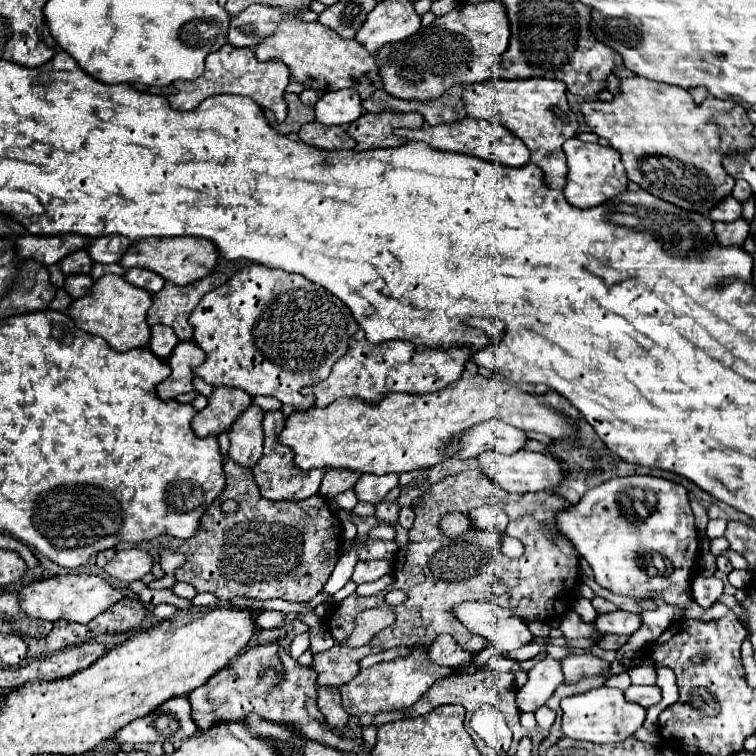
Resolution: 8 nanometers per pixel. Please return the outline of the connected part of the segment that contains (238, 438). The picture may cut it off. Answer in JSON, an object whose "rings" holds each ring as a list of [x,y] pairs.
{"rings":[[[252,404],[230,428],[228,456],[244,468],[254,468],[262,456],[262,444],[264,444],[262,420],[264,420],[264,410]]]}

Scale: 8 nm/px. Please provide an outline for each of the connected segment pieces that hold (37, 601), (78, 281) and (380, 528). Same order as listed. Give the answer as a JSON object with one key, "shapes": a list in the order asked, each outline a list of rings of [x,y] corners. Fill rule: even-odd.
{"shapes":[[[[88,574],[52,576],[48,580],[32,582],[20,590],[22,610],[32,618],[42,618],[42,620],[50,622],[62,619],[88,624],[92,618],[106,612],[108,608],[112,608],[112,604],[120,602],[122,598],[124,598],[124,594],[120,588],[108,584],[100,576],[88,576]]],[[[74,274],[74,276],[68,276],[66,282],[64,282],[64,290],[72,296],[72,298],[82,298],[84,294],[90,292],[94,280],[88,276],[88,274]]],[[[378,524],[374,530],[370,530],[368,536],[370,536],[370,538],[376,538],[376,540],[394,540],[396,532],[394,532],[394,528],[388,526],[388,524]]]]}

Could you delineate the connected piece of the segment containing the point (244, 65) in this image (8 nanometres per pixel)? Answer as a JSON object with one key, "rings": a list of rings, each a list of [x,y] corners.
{"rings":[[[224,44],[218,52],[212,52],[206,58],[204,74],[192,82],[174,82],[176,94],[168,96],[168,102],[174,110],[194,110],[204,98],[214,94],[240,94],[252,98],[258,106],[270,108],[276,114],[276,120],[282,122],[286,118],[286,102],[284,88],[288,86],[290,70],[280,60],[258,62],[250,48],[236,48],[232,44]]]}

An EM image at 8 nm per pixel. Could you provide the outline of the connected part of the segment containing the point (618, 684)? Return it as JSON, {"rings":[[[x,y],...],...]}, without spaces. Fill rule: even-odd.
{"rings":[[[620,672],[620,674],[610,676],[604,684],[606,684],[606,686],[614,686],[614,688],[618,688],[618,690],[626,690],[626,688],[630,686],[630,676],[628,676],[626,672]]]}

